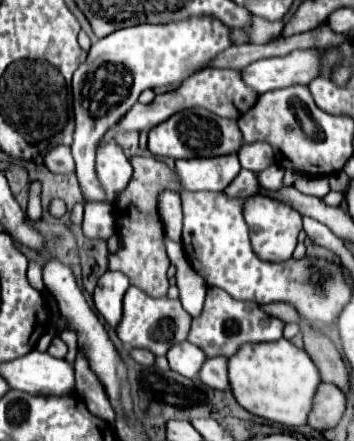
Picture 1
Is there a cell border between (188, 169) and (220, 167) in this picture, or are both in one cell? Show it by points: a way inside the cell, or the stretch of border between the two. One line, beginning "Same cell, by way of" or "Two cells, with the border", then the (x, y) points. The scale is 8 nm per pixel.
Same cell, by way of (204, 170)

